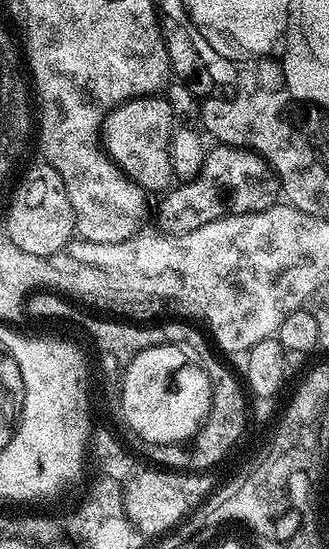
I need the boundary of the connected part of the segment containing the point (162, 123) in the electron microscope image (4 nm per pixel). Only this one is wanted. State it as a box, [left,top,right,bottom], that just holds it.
[101,94,175,193]

